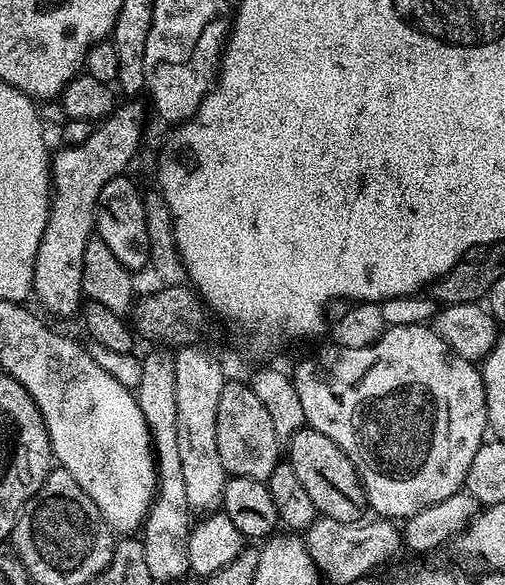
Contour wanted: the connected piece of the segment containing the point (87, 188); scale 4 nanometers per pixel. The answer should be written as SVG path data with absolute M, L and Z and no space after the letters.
M127 99L116 108L109 117L95 125L93 135L85 139L80 145L67 145L59 154L52 156L49 168L53 178L53 192L51 194L51 210L47 213L45 235L41 237L41 247L37 249L35 270L33 271L33 293L51 313L59 317L71 317L80 312L81 302L84 300L83 268L85 267L85 243L95 233L95 208L101 195L101 187L109 183L109 179L122 177L128 172L127 164L135 157L139 144L143 141L143 125L139 120L143 117L142 100Z

